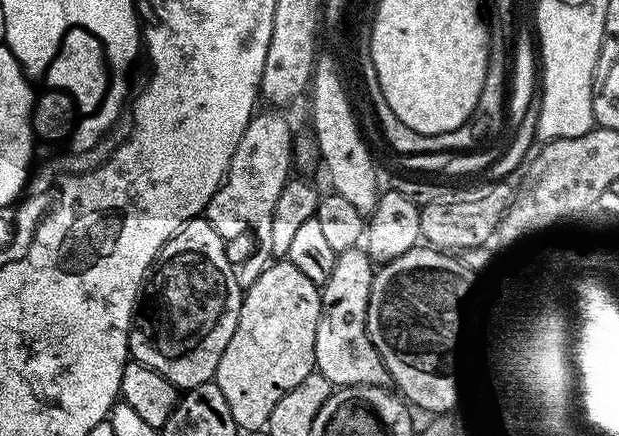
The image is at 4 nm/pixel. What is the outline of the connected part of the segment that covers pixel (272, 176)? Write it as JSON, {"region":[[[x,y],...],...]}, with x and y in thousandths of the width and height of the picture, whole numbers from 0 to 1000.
{"region":[[[436,252],[443,257],[418,255],[407,266],[401,289],[396,294],[394,307],[389,310],[388,326],[383,328],[381,344],[372,365],[370,390],[365,406],[359,415],[349,445],[338,459],[338,472],[333,477],[331,502],[349,525],[351,534],[367,555],[376,555],[378,548],[391,537],[407,532],[414,550],[412,573],[401,594],[391,606],[380,612],[381,651],[396,670],[402,663],[414,638],[420,633],[430,608],[439,596],[439,489],[444,482],[446,461],[452,450],[457,427],[468,408],[468,376],[473,374],[473,323],[475,305],[464,275],[449,257],[449,252]]]}

